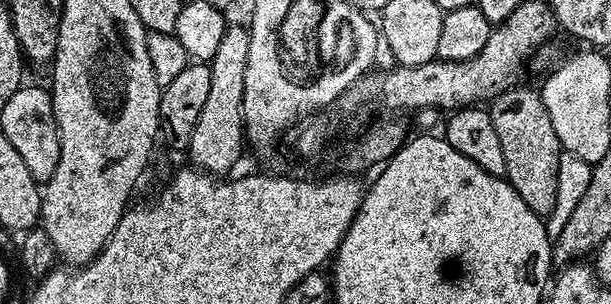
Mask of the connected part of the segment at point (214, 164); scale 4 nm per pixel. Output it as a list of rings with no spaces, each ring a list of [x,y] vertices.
[[[232,23],[217,46],[217,54],[210,60],[213,78],[209,85],[201,118],[191,135],[189,153],[194,167],[212,174],[227,174],[239,160],[245,149],[245,129],[243,127],[243,99],[245,98],[245,62],[249,58],[251,33],[246,27]]]

